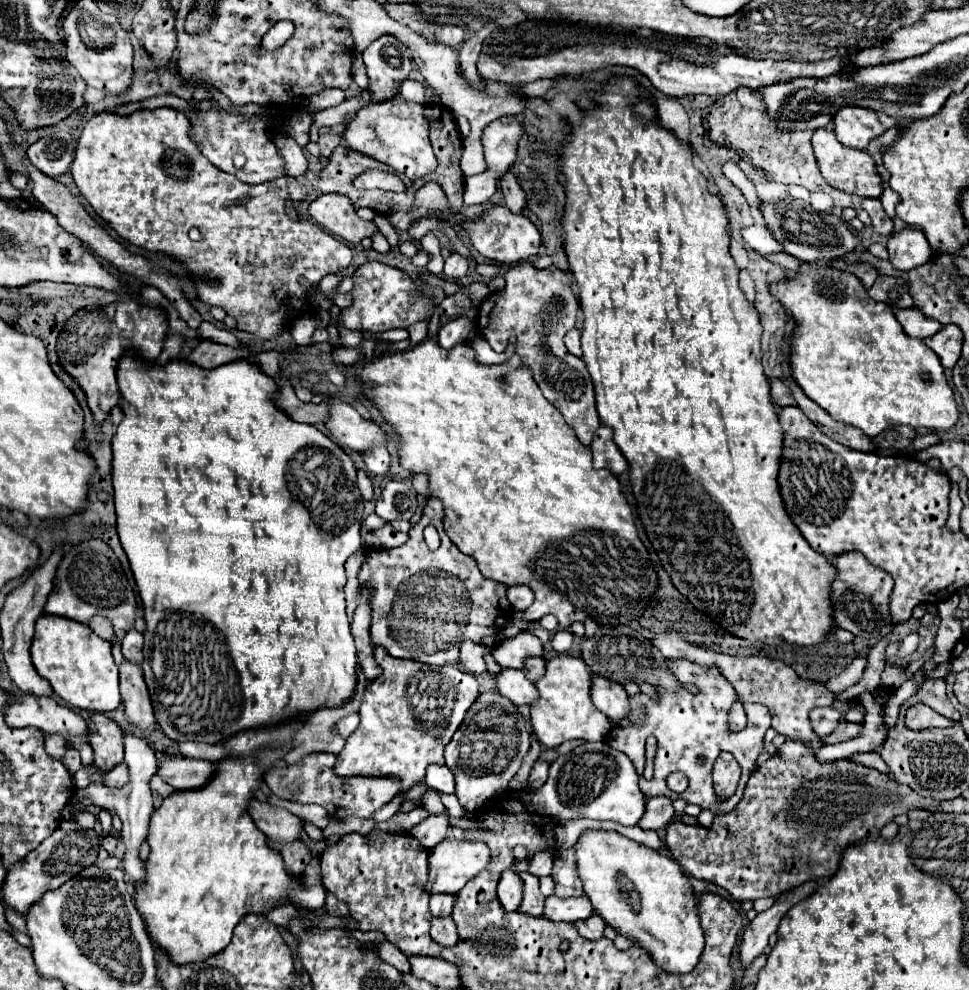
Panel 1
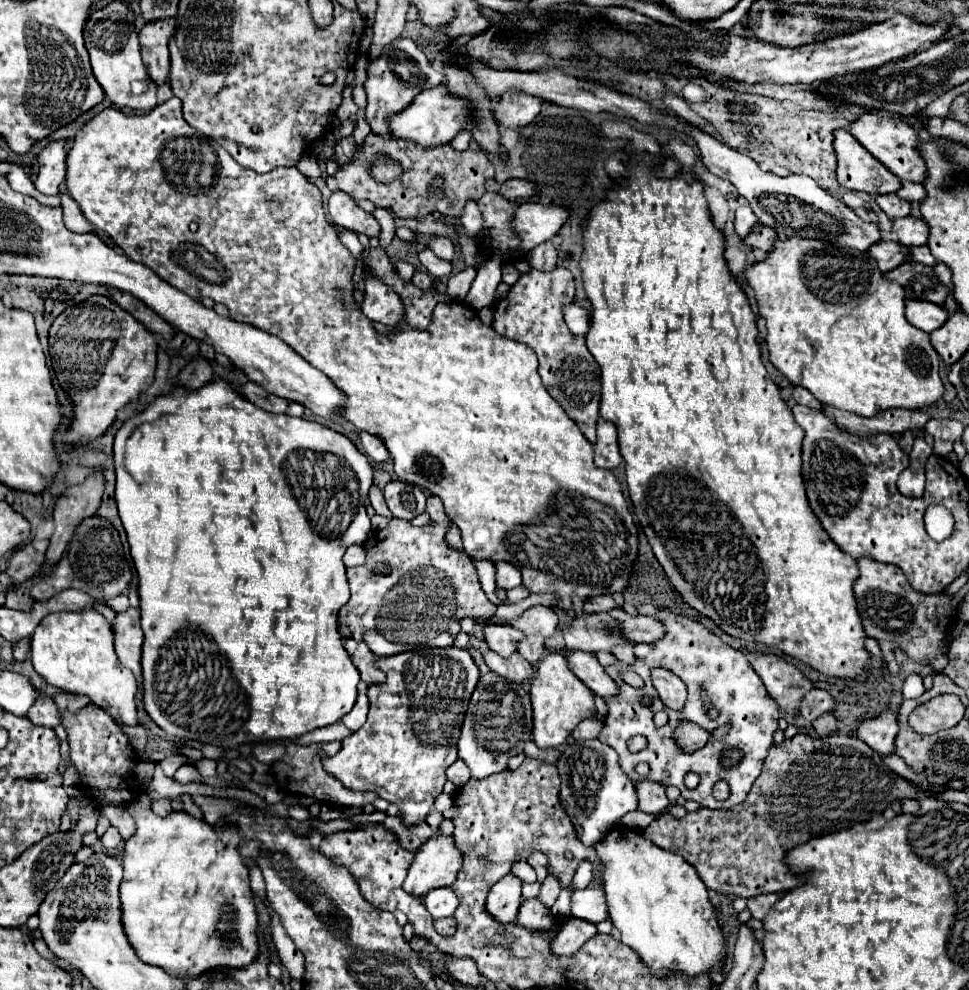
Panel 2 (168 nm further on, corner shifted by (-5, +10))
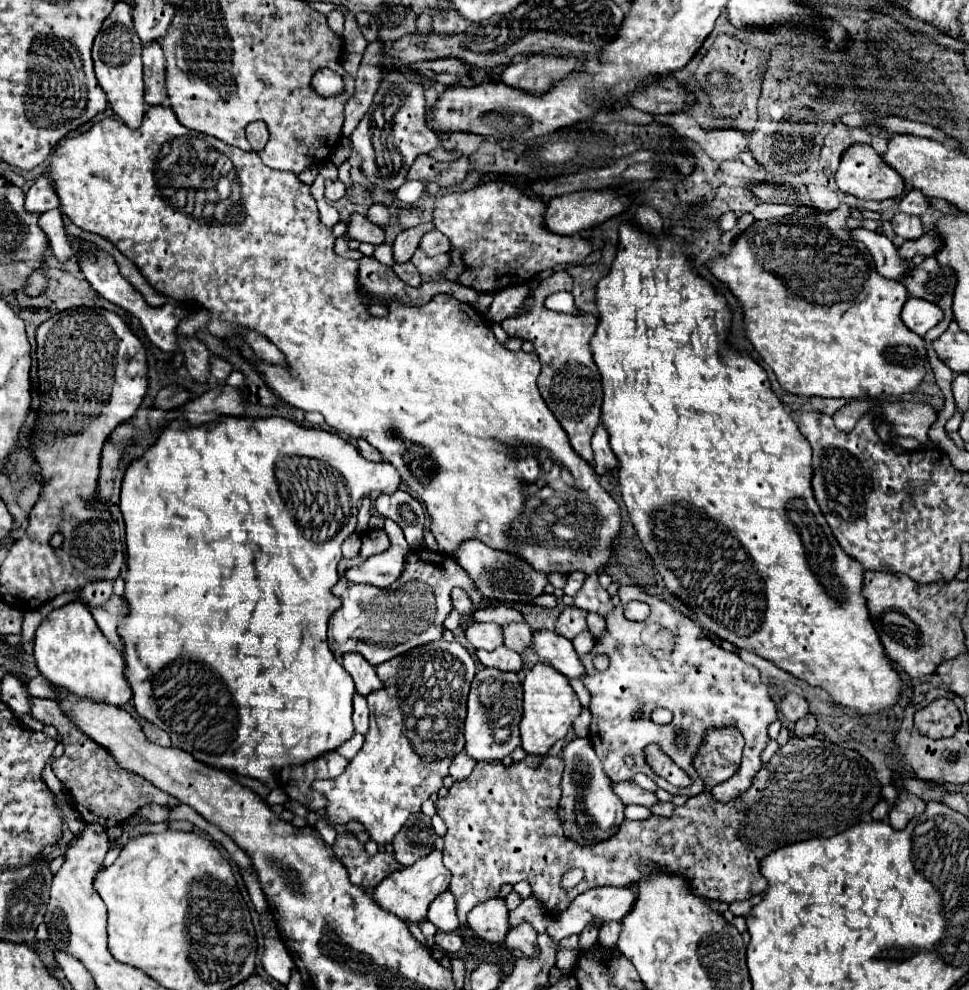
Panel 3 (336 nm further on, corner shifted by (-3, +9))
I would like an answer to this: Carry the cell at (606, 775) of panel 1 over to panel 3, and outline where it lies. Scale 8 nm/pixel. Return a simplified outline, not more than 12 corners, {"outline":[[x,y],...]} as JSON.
{"outline":[[591,741],[563,749],[559,819],[579,845],[623,823]]}

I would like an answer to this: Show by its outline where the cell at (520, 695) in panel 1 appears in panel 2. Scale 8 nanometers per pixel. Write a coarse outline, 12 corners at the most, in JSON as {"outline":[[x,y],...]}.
{"outline":[[487,650],[483,660],[507,680],[533,678],[533,666],[515,652],[509,658]]}

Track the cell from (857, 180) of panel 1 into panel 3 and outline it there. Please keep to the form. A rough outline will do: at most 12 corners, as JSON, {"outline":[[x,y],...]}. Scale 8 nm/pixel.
{"outline":[[851,145],[835,179],[867,201],[905,193],[903,179],[871,145]]}

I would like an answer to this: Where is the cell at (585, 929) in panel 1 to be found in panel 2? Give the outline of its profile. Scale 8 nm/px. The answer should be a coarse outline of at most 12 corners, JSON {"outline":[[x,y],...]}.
{"outline":[[569,918],[551,940],[553,956],[571,956],[595,934],[595,924]]}

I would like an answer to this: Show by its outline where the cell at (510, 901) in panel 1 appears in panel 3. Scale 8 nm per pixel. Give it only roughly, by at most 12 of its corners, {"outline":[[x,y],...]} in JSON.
{"outline":[[505,897],[471,909],[469,927],[481,941],[503,943],[509,931]]}

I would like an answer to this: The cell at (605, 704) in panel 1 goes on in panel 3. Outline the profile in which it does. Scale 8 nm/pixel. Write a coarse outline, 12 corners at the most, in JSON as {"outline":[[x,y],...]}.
{"outline":[[551,631],[533,633],[533,651],[569,679],[585,667],[571,641]]}

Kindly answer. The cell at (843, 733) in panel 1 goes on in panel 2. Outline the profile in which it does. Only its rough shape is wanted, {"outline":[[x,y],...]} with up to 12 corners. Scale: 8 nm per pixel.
{"outline":[[833,714],[819,716],[813,720],[817,736],[827,736],[837,730]]}

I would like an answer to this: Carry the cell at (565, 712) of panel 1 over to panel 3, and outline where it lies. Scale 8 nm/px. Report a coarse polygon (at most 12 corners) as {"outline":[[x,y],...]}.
{"outline":[[557,669],[523,679],[521,747],[547,755],[581,713]]}

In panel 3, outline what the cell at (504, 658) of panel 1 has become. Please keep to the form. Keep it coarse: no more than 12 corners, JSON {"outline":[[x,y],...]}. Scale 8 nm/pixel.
{"outline":[[471,623],[465,631],[475,649],[503,645],[503,629],[495,623]]}

